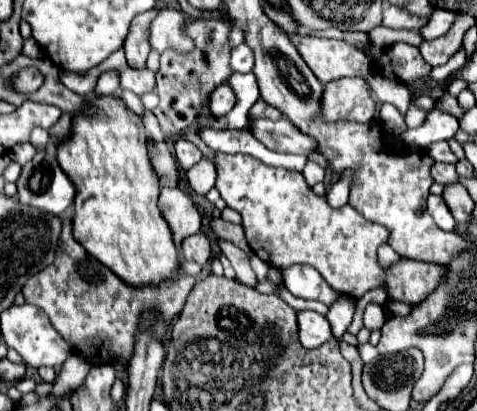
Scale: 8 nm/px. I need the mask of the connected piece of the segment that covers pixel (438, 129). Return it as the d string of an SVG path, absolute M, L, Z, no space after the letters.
M430 110L426 122L420 128L416 128L416 130L406 130L400 136L400 140L410 150L418 150L418 148L422 150L422 148L426 148L432 142L452 138L458 128L460 126L458 126L458 120L454 116L438 112L438 110Z

